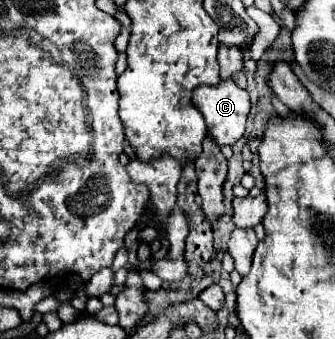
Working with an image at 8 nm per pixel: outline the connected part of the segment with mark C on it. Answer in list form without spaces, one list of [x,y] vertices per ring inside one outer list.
[[[221,81],[215,87],[203,85],[199,89],[195,89],[193,95],[193,105],[203,113],[205,123],[207,123],[207,133],[211,135],[211,139],[223,147],[223,145],[235,145],[243,133],[245,133],[245,125],[247,125],[247,117],[249,117],[249,93],[245,89],[239,89],[233,81]]]

